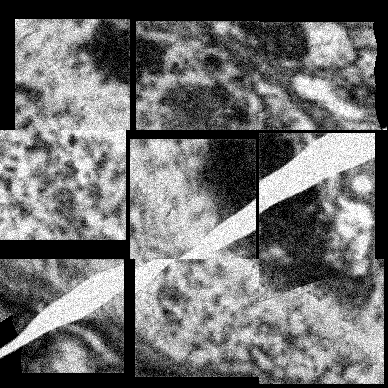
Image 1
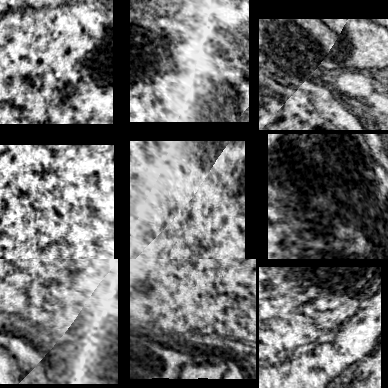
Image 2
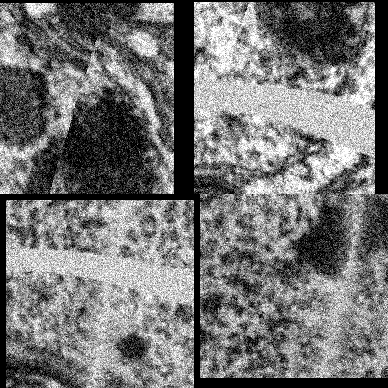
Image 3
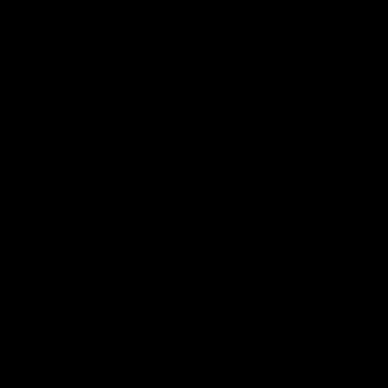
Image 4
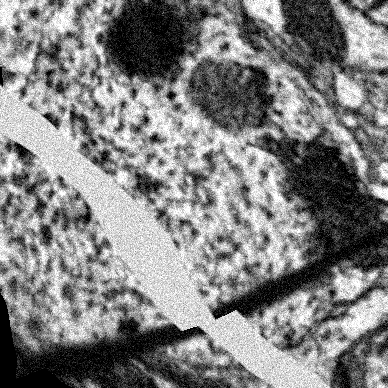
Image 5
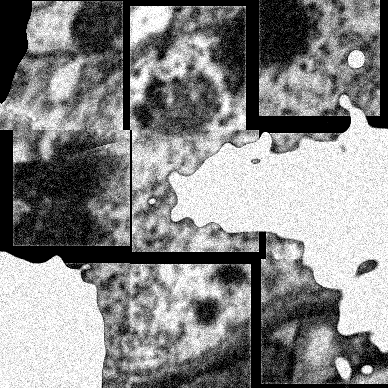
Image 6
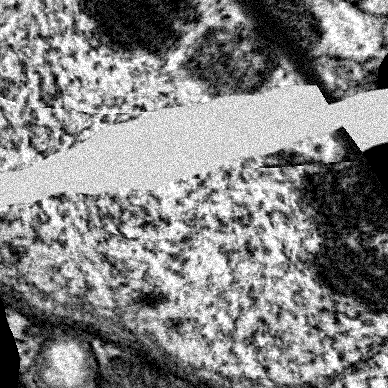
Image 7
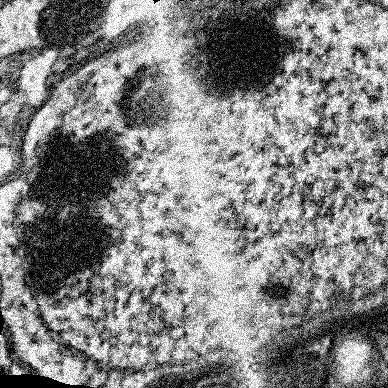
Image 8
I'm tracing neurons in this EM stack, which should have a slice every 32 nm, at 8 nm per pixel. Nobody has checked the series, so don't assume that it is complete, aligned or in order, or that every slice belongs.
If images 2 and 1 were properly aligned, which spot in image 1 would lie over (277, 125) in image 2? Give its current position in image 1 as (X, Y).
(237, 120)

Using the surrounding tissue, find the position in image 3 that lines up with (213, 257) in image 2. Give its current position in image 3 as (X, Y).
(207, 59)

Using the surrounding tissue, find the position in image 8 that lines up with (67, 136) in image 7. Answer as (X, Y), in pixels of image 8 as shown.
(344, 172)

